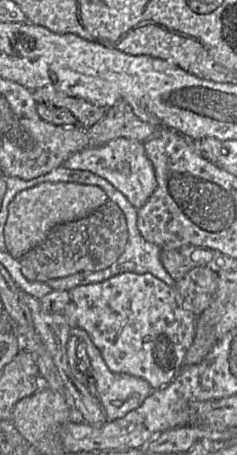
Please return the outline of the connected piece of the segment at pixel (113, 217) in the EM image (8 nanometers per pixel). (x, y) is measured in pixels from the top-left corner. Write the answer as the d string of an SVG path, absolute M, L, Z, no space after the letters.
M107 201L82 219L54 227L43 242L19 260L21 272L28 281L42 283L77 273L98 272L118 260L127 242L126 218L115 203Z

